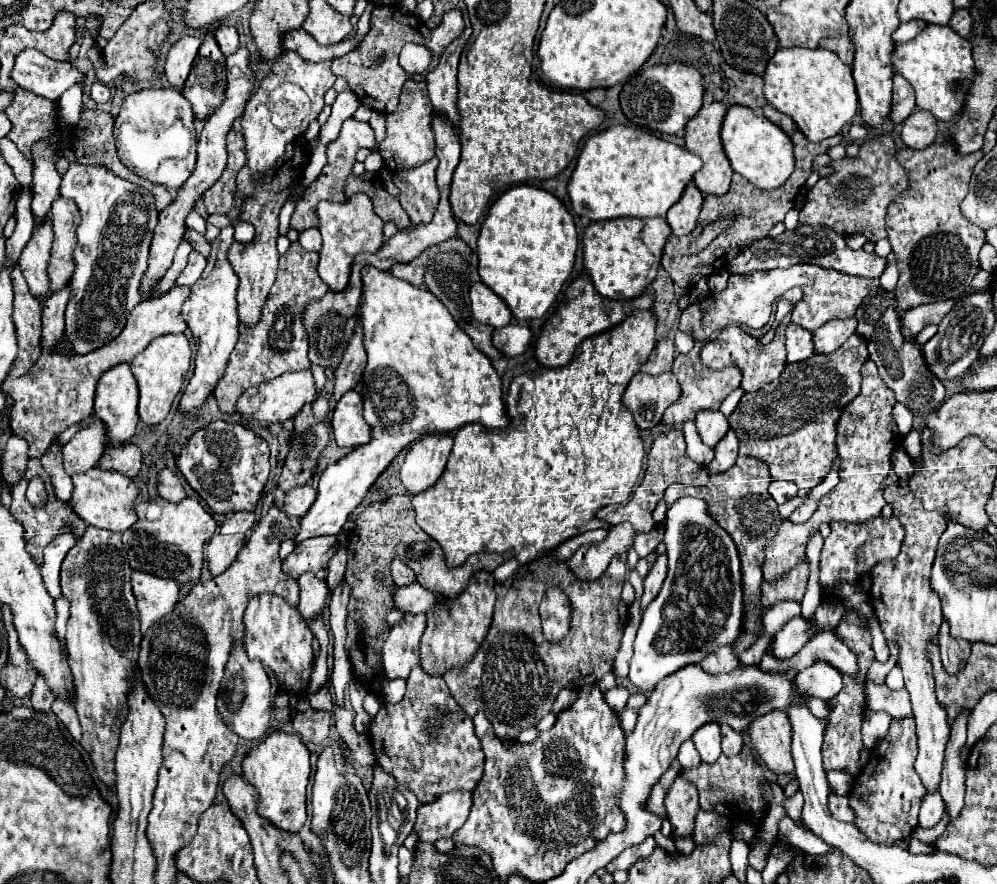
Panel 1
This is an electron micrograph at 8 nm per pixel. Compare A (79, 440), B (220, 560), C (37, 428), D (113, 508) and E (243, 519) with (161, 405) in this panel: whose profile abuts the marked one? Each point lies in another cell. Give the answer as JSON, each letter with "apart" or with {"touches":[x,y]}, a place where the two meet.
{"A":"apart","B":"apart","C":{"touches":[153,340]},"D":"apart","E":"apart"}

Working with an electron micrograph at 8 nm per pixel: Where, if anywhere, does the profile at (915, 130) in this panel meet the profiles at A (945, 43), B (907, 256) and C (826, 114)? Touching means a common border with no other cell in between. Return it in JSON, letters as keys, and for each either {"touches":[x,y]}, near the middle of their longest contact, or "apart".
{"A":{"touches":[928,111]},"B":{"touches":[920,149]},"C":"apart"}

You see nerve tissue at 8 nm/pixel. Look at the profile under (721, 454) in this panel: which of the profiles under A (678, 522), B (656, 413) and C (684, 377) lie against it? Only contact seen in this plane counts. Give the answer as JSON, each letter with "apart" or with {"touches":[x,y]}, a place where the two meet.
{"A":"apart","B":"apart","C":"apart"}

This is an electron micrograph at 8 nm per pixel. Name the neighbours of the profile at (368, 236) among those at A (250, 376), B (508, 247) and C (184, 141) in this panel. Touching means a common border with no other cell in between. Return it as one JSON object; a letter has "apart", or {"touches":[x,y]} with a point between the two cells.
{"A":{"touches":[318,273]},"B":"apart","C":"apart"}

